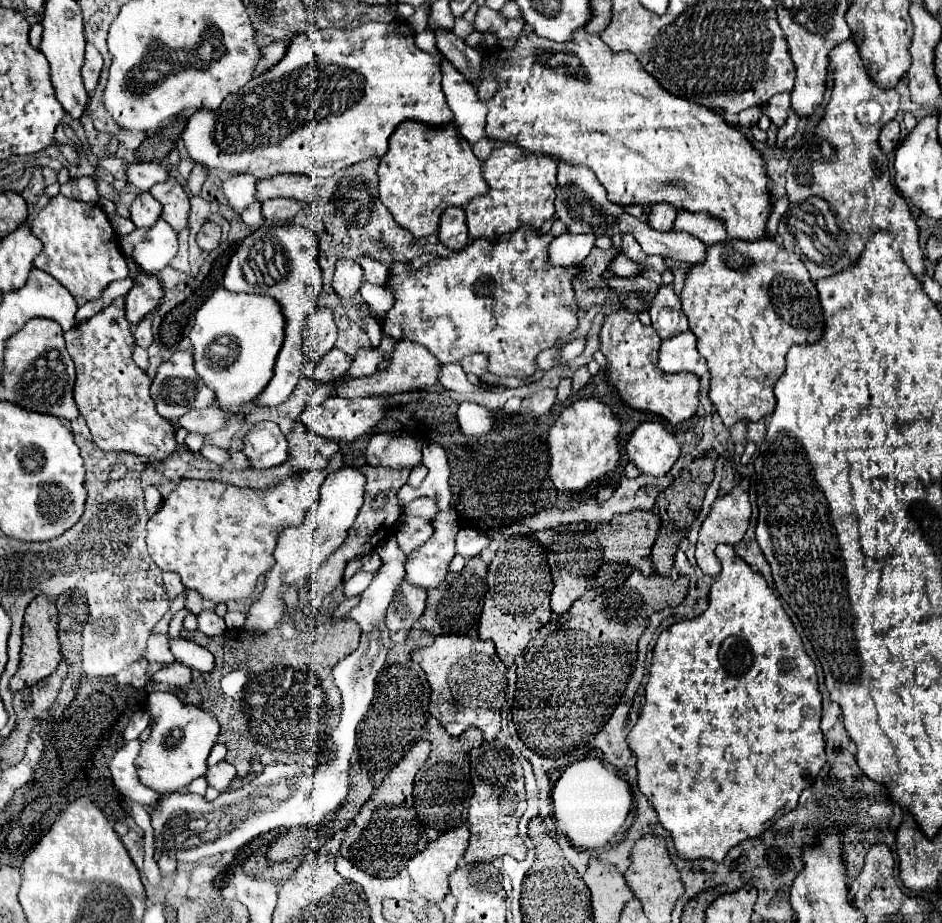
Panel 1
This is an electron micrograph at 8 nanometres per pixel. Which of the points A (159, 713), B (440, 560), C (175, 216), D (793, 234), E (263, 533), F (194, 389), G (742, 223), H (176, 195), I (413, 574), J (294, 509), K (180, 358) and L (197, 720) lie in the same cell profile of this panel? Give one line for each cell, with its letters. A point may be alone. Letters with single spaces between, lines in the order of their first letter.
A L
B I
C H
D
E J
F K
G

